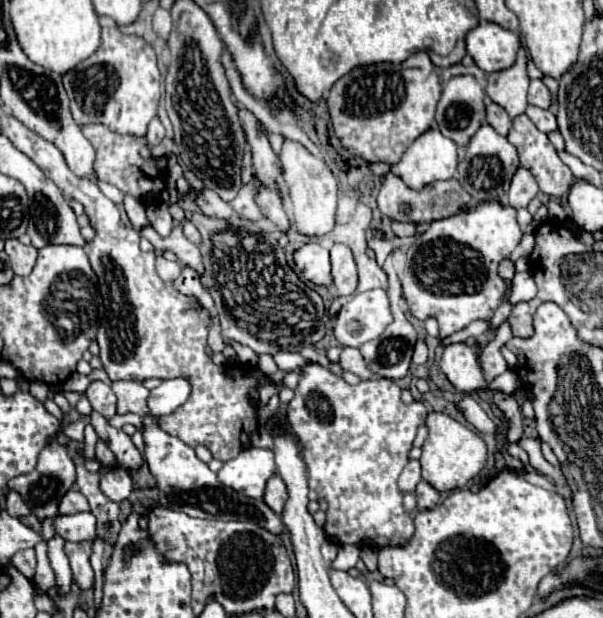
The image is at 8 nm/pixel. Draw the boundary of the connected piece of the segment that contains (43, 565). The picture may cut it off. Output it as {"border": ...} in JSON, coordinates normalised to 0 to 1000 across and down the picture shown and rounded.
{"border":[[[75,874],[65,877],[58,883],[58,893],[61,893],[61,914],[58,921],[58,930],[55,940],[60,948],[71,958],[78,958],[93,945],[91,929],[83,919],[83,909],[80,906],[78,893],[75,893]]]}

